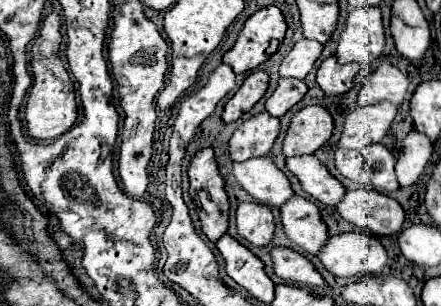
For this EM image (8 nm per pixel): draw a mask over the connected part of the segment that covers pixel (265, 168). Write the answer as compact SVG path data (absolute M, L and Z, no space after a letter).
M268 156L236 162L232 172L238 184L260 204L280 208L294 196L290 180L284 176L282 170L276 168L276 164Z

